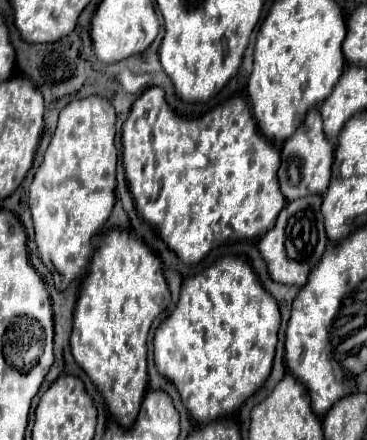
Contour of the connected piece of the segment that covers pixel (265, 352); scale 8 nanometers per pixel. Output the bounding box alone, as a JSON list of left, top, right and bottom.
[154,257,280,423]

